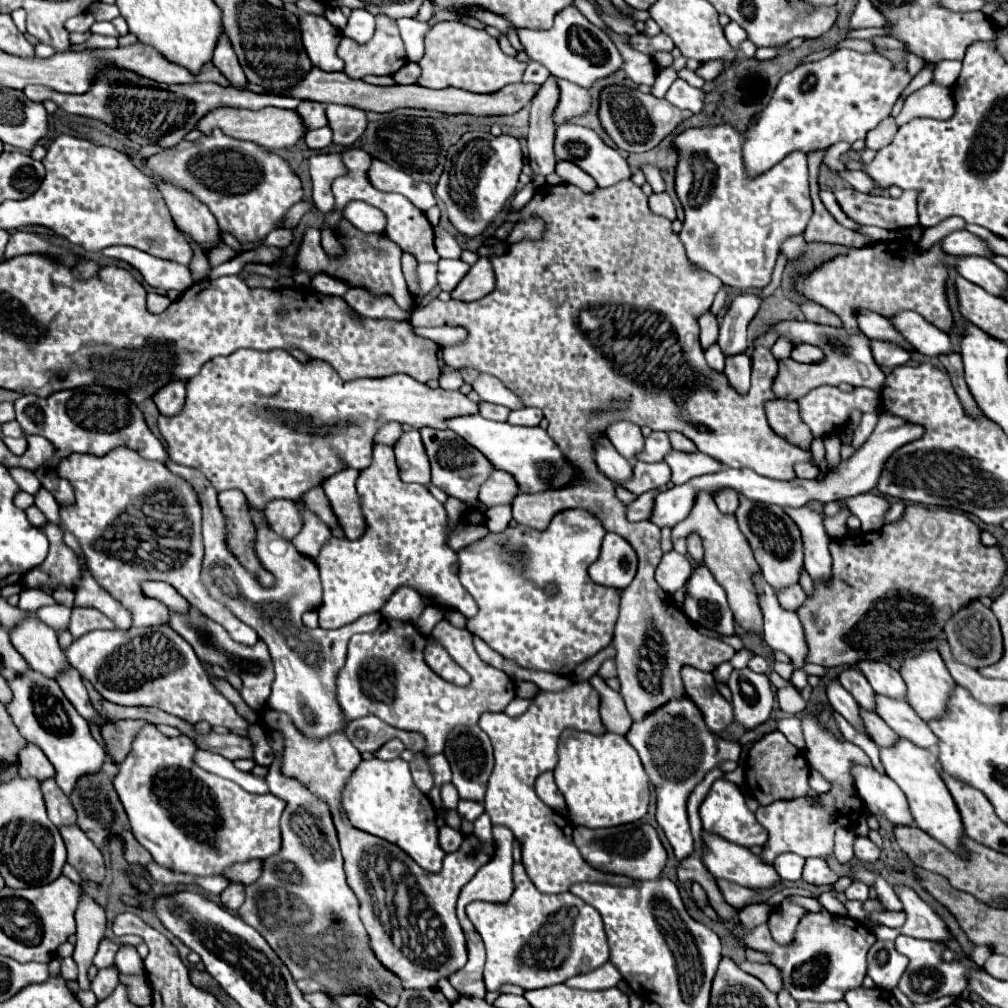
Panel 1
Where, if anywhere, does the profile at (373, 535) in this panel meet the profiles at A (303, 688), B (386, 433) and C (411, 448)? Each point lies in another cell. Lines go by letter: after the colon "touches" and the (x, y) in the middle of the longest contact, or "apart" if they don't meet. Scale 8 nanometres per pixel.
A: touches (348, 623)
B: touches (384, 444)
C: touches (399, 474)

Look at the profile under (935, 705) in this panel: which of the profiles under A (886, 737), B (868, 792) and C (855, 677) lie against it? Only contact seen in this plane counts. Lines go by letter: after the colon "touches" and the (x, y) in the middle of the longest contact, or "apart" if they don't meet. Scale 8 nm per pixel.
A: apart
B: apart
C: apart

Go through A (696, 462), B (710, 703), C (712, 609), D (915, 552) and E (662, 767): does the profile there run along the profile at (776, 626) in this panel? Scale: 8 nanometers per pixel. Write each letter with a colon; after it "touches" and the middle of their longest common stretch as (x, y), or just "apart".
A: apart
B: apart
C: apart
D: touches (804, 636)
E: apart

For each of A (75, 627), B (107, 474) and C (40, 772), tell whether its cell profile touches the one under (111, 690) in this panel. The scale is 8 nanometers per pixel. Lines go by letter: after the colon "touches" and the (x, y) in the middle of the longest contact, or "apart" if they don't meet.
A: touches (93, 630)
B: touches (149, 625)
C: apart

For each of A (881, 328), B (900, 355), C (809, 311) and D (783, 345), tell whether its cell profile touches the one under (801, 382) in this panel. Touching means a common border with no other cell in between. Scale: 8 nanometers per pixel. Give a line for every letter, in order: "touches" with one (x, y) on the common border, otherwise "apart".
A: touches (864, 334)
B: touches (873, 356)
C: touches (823, 324)
D: touches (788, 338)

